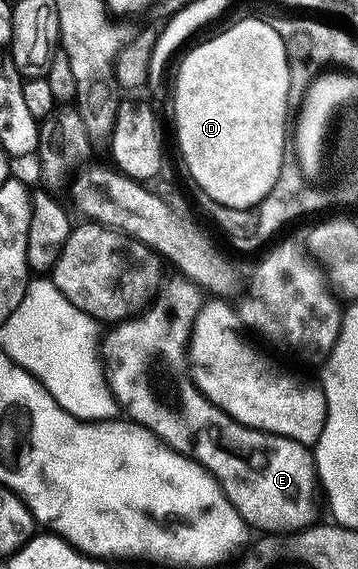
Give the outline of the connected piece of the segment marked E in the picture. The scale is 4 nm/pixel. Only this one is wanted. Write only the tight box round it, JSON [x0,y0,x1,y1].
[101,277,317,532]

